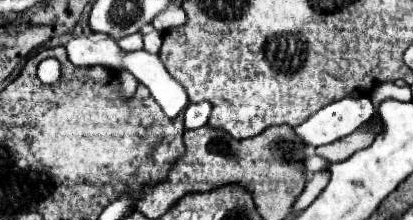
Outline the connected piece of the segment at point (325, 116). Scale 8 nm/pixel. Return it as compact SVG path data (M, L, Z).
M345 97L323 107L293 131L301 137L305 147L321 147L341 137L351 135L357 127L373 117L373 103L369 97Z

